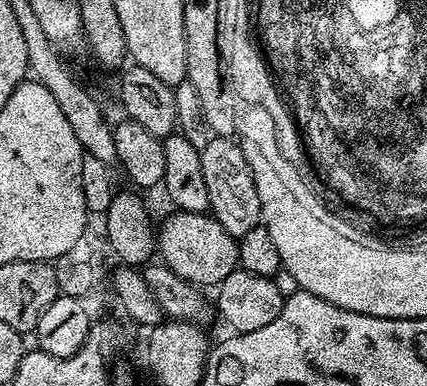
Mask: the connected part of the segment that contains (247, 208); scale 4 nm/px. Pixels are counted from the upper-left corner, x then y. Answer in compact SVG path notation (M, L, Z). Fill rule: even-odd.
M215 136L201 149L201 174L205 174L205 186L209 190L209 212L233 237L249 234L249 230L261 224L263 207L257 202L257 186L253 186L253 170L245 162L239 140Z

